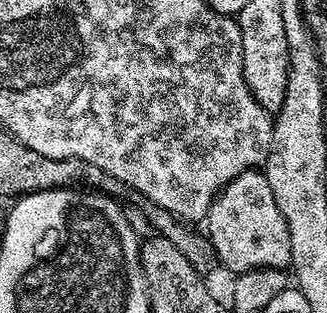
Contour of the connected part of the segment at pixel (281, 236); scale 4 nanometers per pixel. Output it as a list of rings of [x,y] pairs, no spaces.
[[[263,170],[244,171],[227,183],[210,205],[207,223],[206,237],[212,242],[221,268],[224,266],[231,273],[239,273],[263,267],[289,266],[290,233],[282,213],[278,213],[270,181],[266,181]]]

